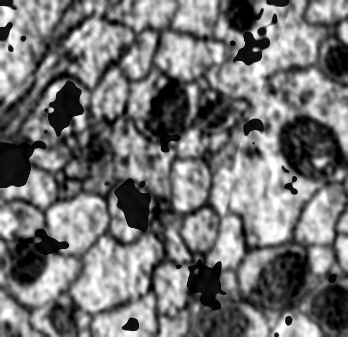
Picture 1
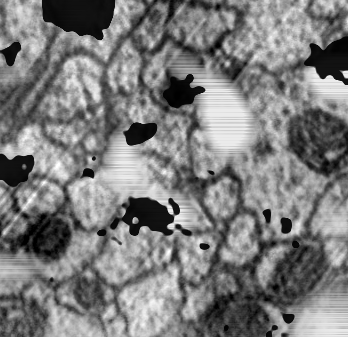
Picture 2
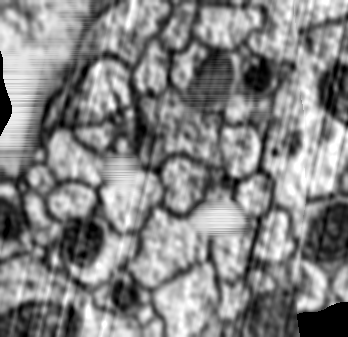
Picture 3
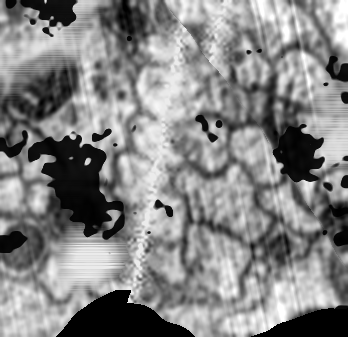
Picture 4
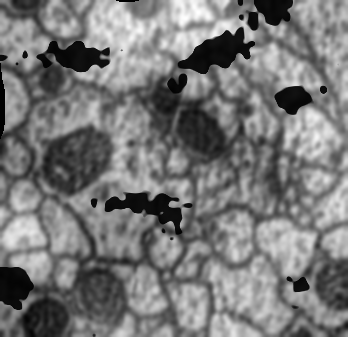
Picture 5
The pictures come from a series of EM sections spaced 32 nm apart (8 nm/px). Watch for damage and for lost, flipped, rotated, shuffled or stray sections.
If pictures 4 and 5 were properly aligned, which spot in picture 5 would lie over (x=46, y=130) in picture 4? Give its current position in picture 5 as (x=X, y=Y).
(x=75, y=206)

